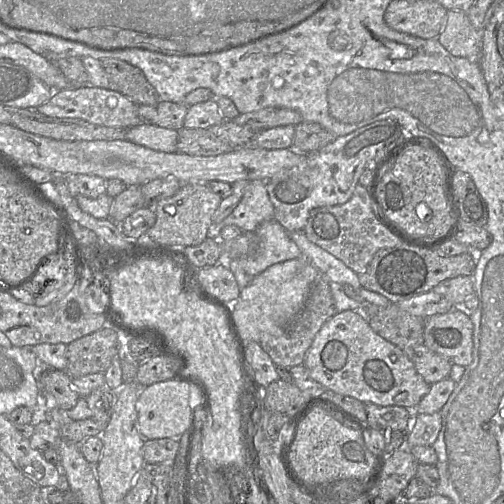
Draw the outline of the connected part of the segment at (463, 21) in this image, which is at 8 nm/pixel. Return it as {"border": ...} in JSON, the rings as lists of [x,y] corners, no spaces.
{"border":[[[448,10],[437,39],[452,55],[479,61],[482,31],[471,24],[466,12]]]}

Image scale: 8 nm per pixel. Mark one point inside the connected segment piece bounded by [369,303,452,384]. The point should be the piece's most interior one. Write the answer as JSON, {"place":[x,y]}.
{"place":[406,331]}

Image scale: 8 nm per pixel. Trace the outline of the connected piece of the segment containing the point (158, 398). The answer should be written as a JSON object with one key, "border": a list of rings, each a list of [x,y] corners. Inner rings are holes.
{"border":[[[173,378],[145,386],[141,388],[136,401],[138,430],[145,441],[162,438],[175,438],[179,439],[180,442],[180,437],[185,432],[187,432],[188,435],[191,426],[194,425],[194,411],[198,407],[201,407],[202,415],[204,411],[208,411],[208,405],[209,403],[206,395],[194,384],[183,381],[181,378]]]}

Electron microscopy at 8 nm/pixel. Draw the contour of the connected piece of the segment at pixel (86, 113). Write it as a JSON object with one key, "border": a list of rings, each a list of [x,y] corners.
{"border":[[[85,85],[54,91],[53,96],[36,109],[49,117],[77,118],[98,126],[128,129],[138,125],[137,108],[137,105],[118,92]]]}

